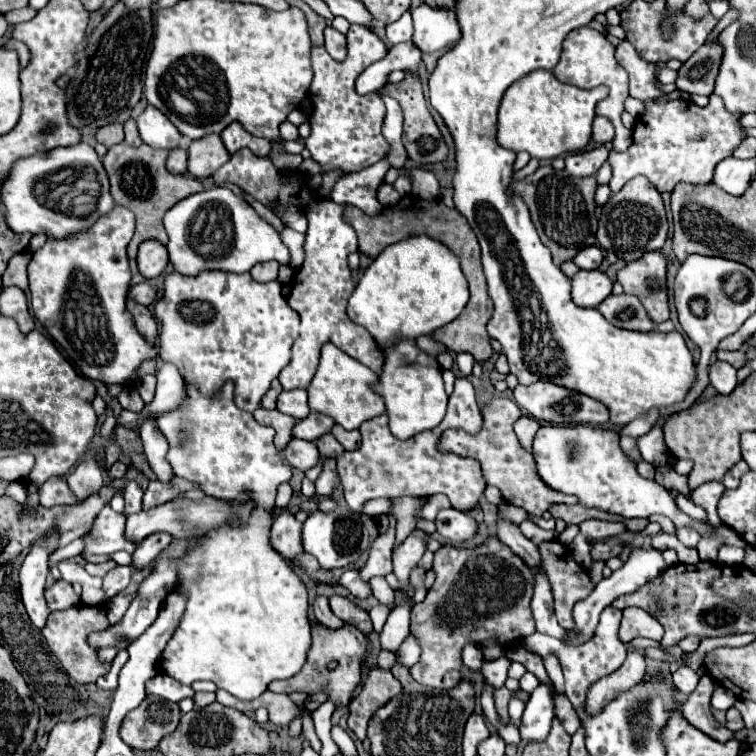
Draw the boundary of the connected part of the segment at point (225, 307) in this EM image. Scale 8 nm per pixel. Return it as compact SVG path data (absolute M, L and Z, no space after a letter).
M175 270L165 274L163 296L155 302L155 318L161 326L159 332L159 356L163 362L175 364L183 380L205 396L215 396L227 380L235 384L235 404L245 412L259 408L261 398L271 386L271 380L287 366L291 358L291 346L299 330L299 314L289 308L283 294L279 294L279 282L255 282L251 274L229 274L221 270L203 270L197 276L177 274Z

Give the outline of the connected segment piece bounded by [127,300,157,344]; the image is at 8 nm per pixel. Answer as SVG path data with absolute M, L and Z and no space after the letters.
M133 300L127 302L127 310L131 312L133 324L135 324L135 328L139 330L139 334L141 334L149 344L153 344L155 338L157 338L157 322L155 322L151 310L149 310L147 306L135 304Z

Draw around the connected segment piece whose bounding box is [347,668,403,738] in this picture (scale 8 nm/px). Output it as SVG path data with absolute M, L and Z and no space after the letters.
M373 668L369 676L381 676L381 678L367 678L361 692L349 704L351 714L347 724L357 738L365 738L367 722L379 710L379 706L385 706L393 696L401 694L403 690L399 680L395 680L389 670Z

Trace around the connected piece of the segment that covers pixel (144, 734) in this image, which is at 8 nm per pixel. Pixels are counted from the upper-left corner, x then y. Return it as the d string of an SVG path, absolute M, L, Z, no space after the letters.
M147 696L141 706L125 716L119 736L131 748L155 750L161 738L177 728L179 718L181 710L177 704L165 698Z

